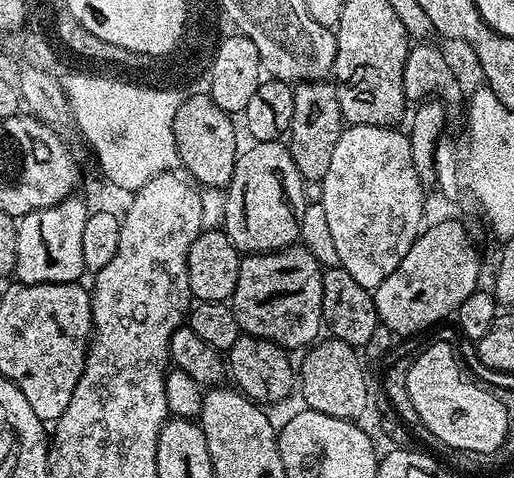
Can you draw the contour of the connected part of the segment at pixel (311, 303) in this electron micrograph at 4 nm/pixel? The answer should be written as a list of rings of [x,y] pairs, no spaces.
[[[296,243],[279,249],[276,253],[253,253],[244,256],[239,263],[237,271],[237,287],[233,291],[230,304],[240,307],[247,301],[243,293],[255,293],[251,297],[251,306],[247,313],[251,317],[263,317],[267,313],[267,305],[271,305],[271,313],[275,322],[268,329],[259,329],[257,335],[261,339],[269,339],[273,343],[283,346],[288,351],[302,350],[310,346],[320,336],[323,324],[323,269],[319,261],[307,249],[302,249],[302,244]]]

